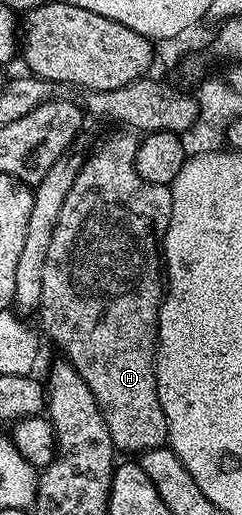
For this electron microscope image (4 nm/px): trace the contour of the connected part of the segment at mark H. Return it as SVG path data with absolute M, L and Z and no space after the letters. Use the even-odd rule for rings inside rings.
M122 131L106 137L102 146L91 157L83 160L80 171L64 199L64 207L60 207L60 219L56 219L56 227L52 231L52 243L48 246L48 259L44 259L44 291L42 292L41 332L54 340L61 356L70 362L70 366L78 372L80 379L88 383L88 391L96 395L96 403L104 415L104 423L108 423L108 431L112 435L115 450L126 452L126 455L141 455L150 449L160 449L167 444L166 420L164 407L160 407L160 399L156 391L156 371L154 357L158 354L158 309L162 306L164 296L164 273L160 268L160 242L166 235L166 228L172 219L172 195L169 185L157 185L140 179L140 171L136 171L136 151L139 138L133 132Z

